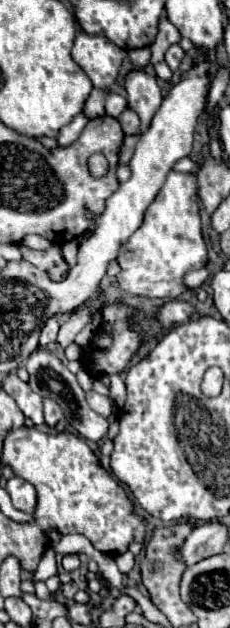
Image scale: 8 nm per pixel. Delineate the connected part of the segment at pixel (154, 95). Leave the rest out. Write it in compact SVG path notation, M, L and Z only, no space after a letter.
M143 68L131 70L125 74L125 90L127 90L127 108L137 112L141 118L141 124L147 130L151 118L161 106L163 94L157 84L157 78L147 74Z

